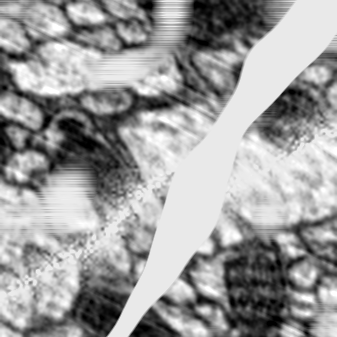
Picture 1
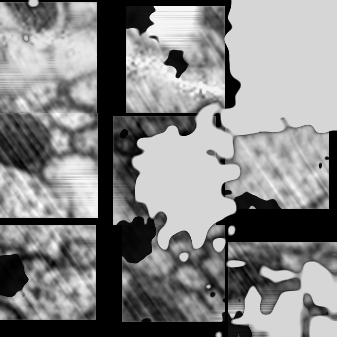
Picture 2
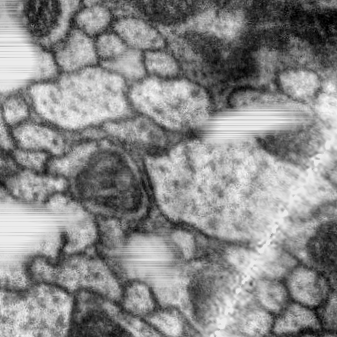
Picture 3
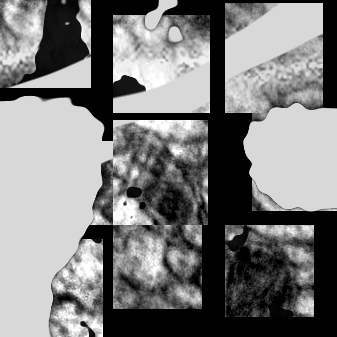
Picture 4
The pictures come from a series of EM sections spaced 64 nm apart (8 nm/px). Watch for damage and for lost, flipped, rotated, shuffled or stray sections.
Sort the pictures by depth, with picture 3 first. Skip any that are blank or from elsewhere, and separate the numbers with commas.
3, 1, 2, 4

